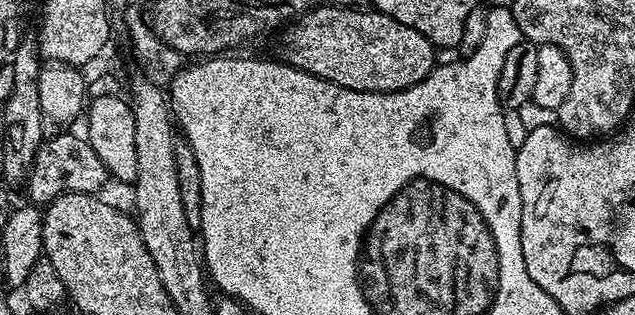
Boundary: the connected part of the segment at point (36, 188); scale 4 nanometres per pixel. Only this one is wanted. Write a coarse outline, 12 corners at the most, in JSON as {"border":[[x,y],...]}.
{"border":[[76,132],[45,137],[26,191],[33,203],[91,194],[109,181]]}

